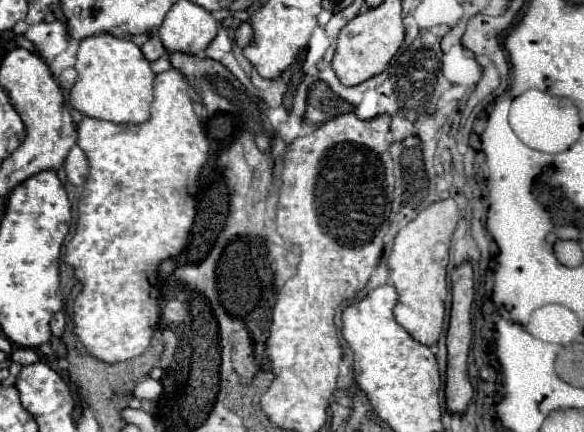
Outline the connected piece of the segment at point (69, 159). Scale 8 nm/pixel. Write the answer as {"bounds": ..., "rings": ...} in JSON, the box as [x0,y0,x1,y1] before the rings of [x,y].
{"bounds":[64,146,88,186],"rings":[[[74,146],[68,156],[66,156],[66,162],[64,162],[64,168],[66,168],[66,176],[68,180],[74,184],[74,186],[82,186],[84,180],[86,180],[86,174],[88,174],[88,160],[84,156],[84,152]]]}

